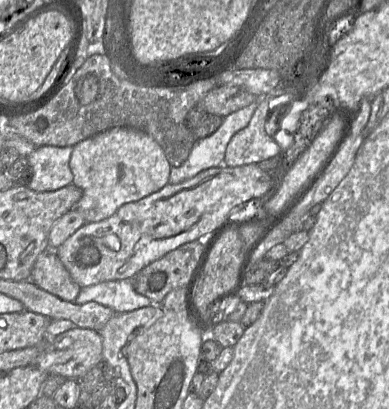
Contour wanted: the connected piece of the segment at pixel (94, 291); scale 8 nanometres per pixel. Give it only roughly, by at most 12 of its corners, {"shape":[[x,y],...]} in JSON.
{"shape":[[132,279],[82,287],[75,302],[97,302],[115,313],[156,305]]}

